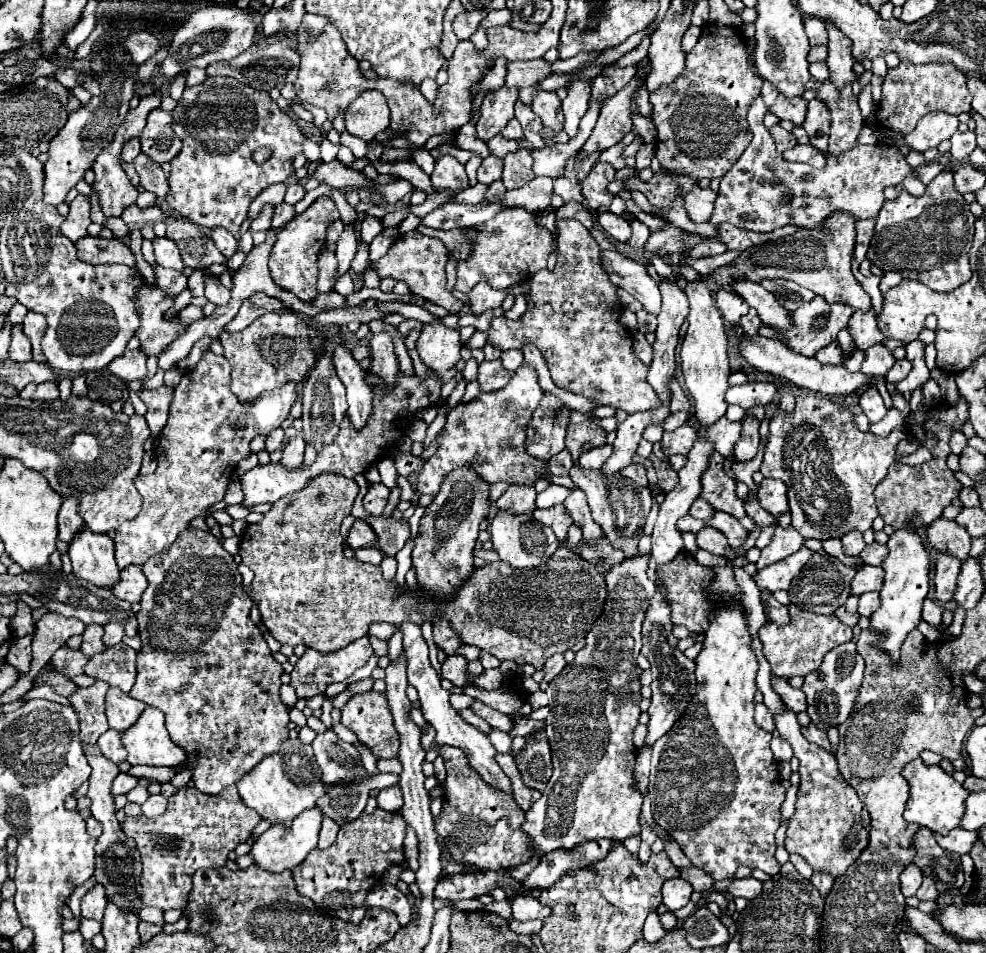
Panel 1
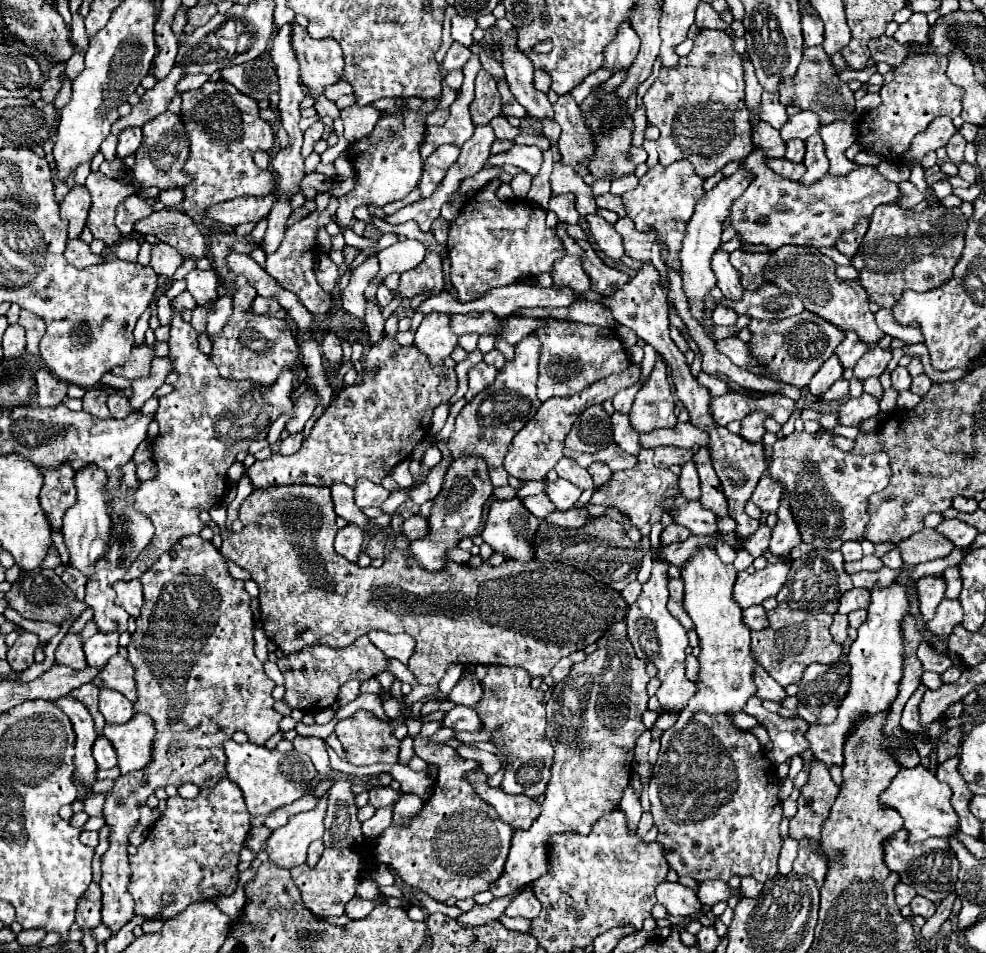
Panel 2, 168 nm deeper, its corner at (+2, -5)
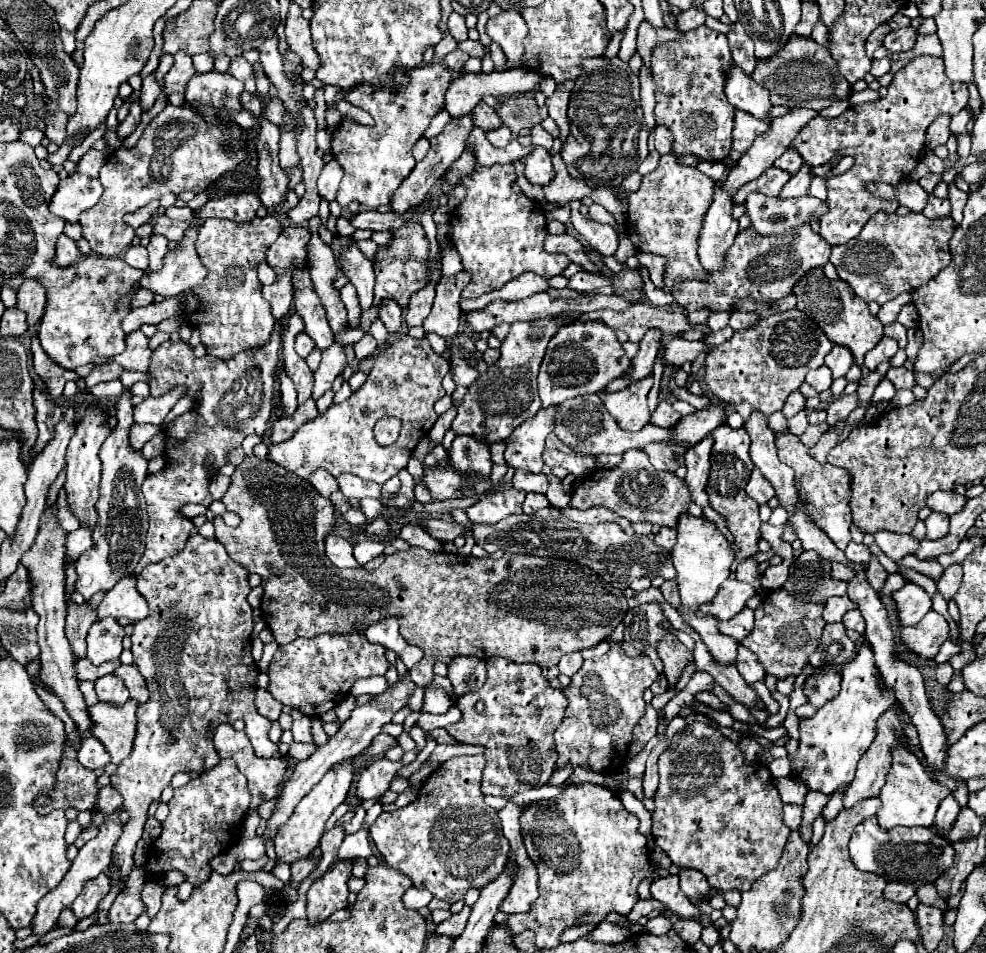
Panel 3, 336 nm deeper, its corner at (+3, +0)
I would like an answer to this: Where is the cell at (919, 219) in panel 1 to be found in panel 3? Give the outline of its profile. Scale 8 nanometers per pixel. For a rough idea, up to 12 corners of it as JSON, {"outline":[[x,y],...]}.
{"outline":[[877,211],[831,249],[879,305],[951,263],[953,219]]}

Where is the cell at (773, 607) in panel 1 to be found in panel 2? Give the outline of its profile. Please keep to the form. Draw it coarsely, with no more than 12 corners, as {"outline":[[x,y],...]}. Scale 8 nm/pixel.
{"outline":[[752,606],[744,612],[744,624],[750,630],[768,626],[766,610]]}

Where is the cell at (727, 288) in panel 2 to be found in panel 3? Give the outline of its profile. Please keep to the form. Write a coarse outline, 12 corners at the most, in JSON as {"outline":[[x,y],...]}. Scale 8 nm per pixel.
{"outline":[[715,183],[715,197],[699,233],[699,261],[723,271],[739,231],[733,201]]}

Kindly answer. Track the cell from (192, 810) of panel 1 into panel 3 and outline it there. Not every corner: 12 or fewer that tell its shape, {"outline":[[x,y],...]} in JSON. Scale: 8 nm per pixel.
{"outline":[[229,759],[175,789],[109,909],[133,923],[169,871],[193,887],[239,843],[251,795]]}

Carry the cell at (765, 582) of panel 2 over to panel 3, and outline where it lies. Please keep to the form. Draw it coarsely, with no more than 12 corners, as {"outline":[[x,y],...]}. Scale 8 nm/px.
{"outline":[[723,581],[699,615],[731,619],[757,593],[751,583]]}

